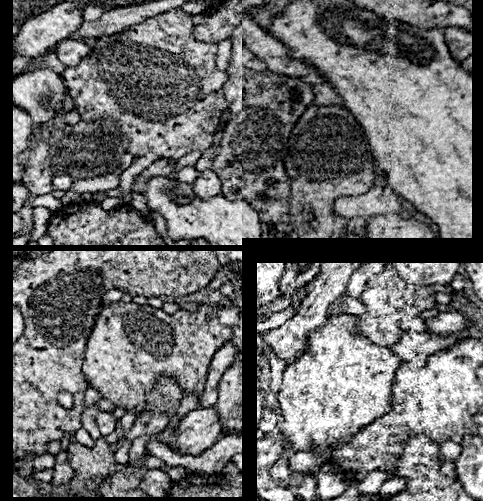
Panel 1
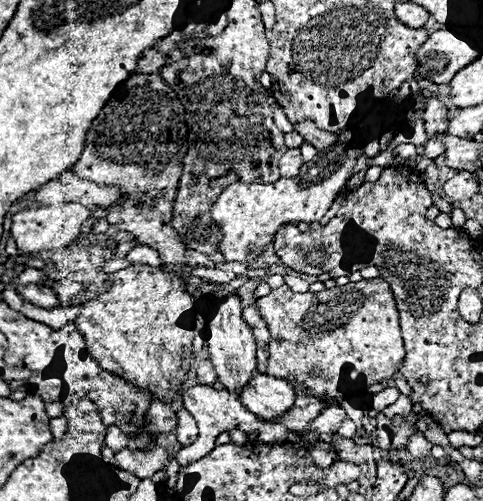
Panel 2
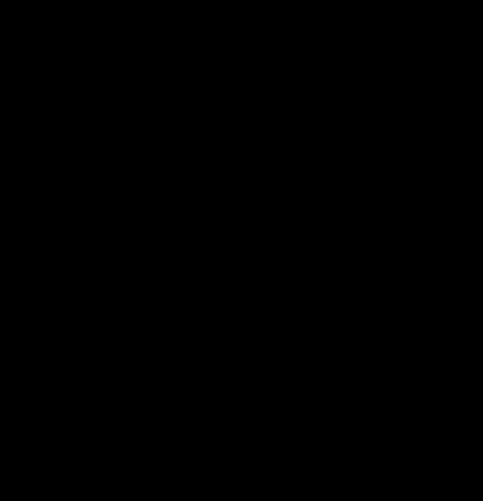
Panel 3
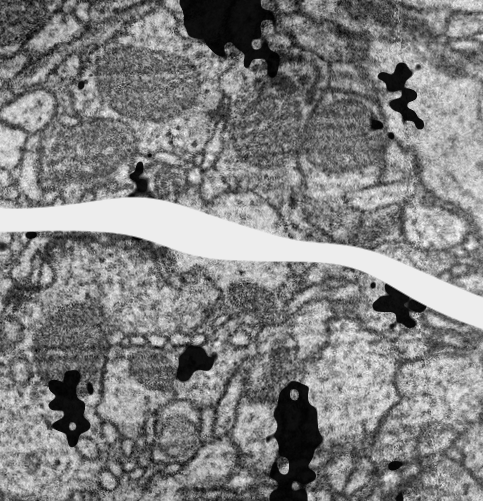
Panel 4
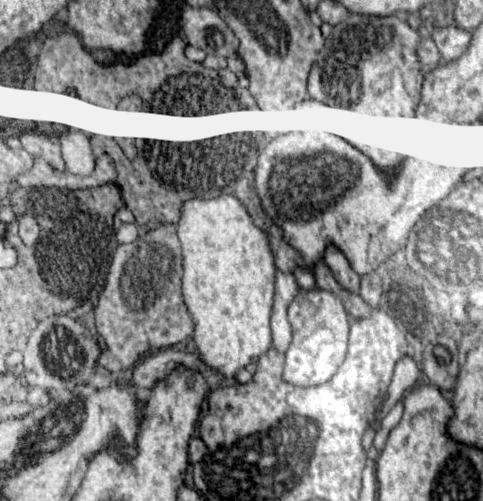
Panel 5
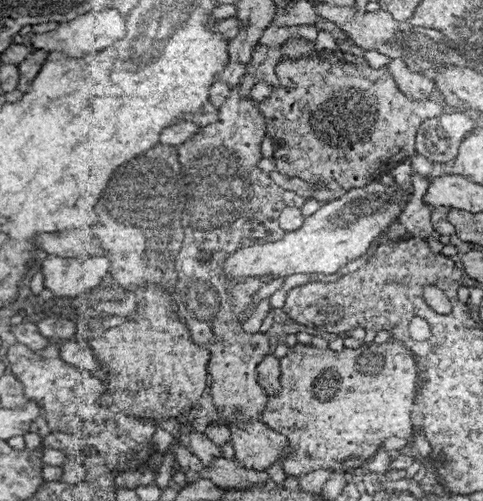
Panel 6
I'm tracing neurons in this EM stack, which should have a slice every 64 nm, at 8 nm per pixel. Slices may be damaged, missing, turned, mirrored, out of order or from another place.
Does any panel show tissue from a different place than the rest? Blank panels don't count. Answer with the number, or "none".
5

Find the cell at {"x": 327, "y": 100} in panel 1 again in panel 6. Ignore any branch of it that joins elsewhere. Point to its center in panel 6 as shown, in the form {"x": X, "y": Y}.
{"x": 181, "y": 132}

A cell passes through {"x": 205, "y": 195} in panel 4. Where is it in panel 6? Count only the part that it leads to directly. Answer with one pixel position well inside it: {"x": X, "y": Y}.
{"x": 291, "y": 219}

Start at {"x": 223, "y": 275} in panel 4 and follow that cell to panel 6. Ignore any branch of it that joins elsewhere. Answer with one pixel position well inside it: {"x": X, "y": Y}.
{"x": 341, "y": 231}

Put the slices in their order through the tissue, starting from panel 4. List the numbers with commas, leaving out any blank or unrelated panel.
4, 1, 2, 6

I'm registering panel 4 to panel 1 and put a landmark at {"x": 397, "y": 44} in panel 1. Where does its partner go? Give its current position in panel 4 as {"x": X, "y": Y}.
{"x": 403, "y": 24}

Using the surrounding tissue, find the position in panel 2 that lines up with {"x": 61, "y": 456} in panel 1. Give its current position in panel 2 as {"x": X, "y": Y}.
{"x": 424, "y": 437}

